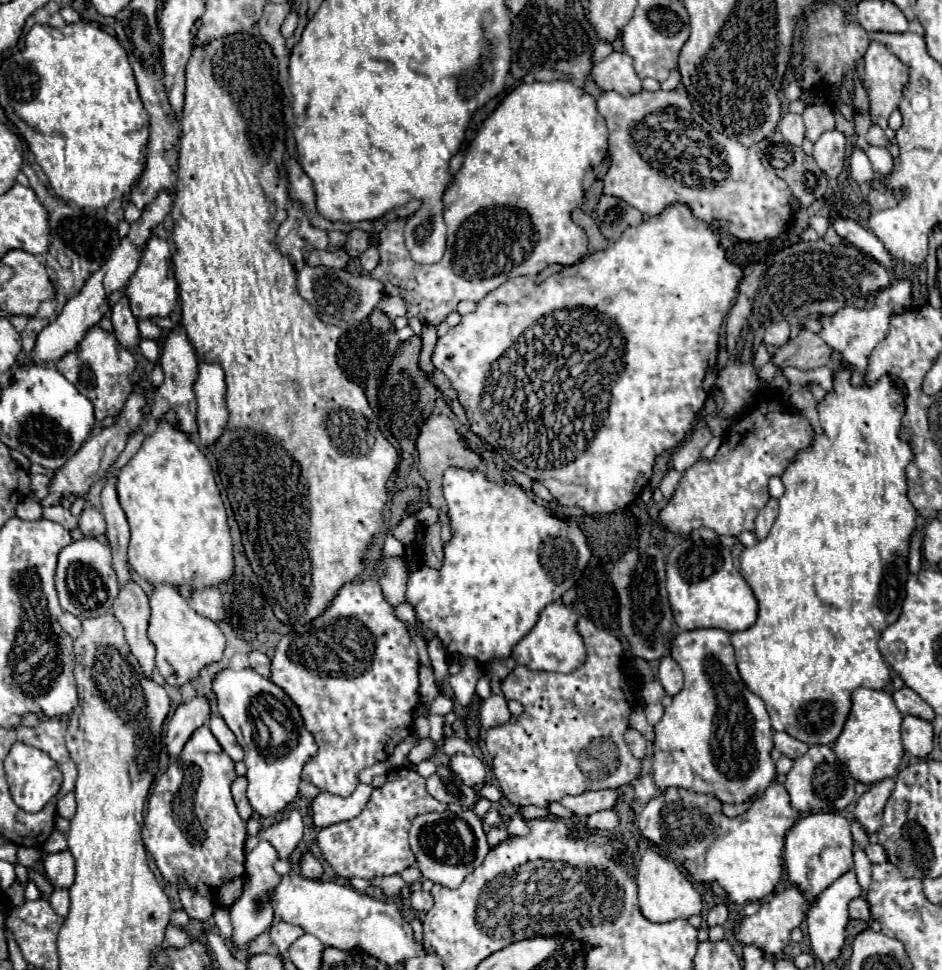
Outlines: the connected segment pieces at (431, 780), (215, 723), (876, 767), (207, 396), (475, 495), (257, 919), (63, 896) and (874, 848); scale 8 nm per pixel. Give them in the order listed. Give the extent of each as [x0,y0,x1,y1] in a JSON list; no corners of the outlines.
[[426,765,476,809],[208,713,244,761],[832,687,904,785],[194,361,228,447],[406,469,590,665],[232,841,280,949],[50,889,70,917],[866,845,888,863]]

